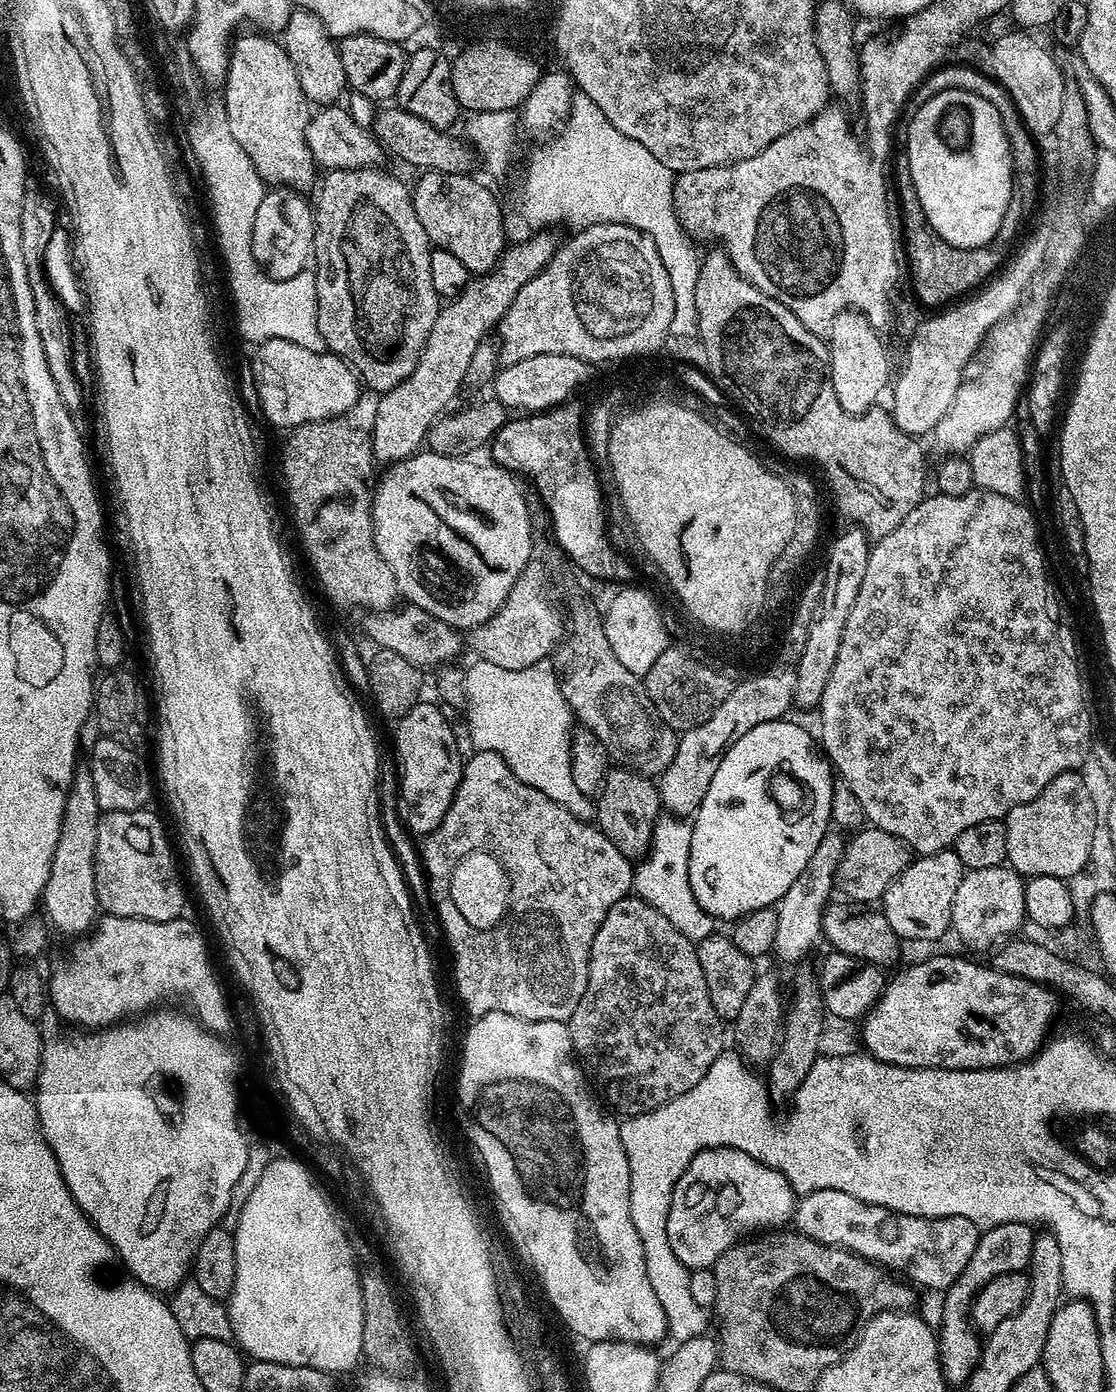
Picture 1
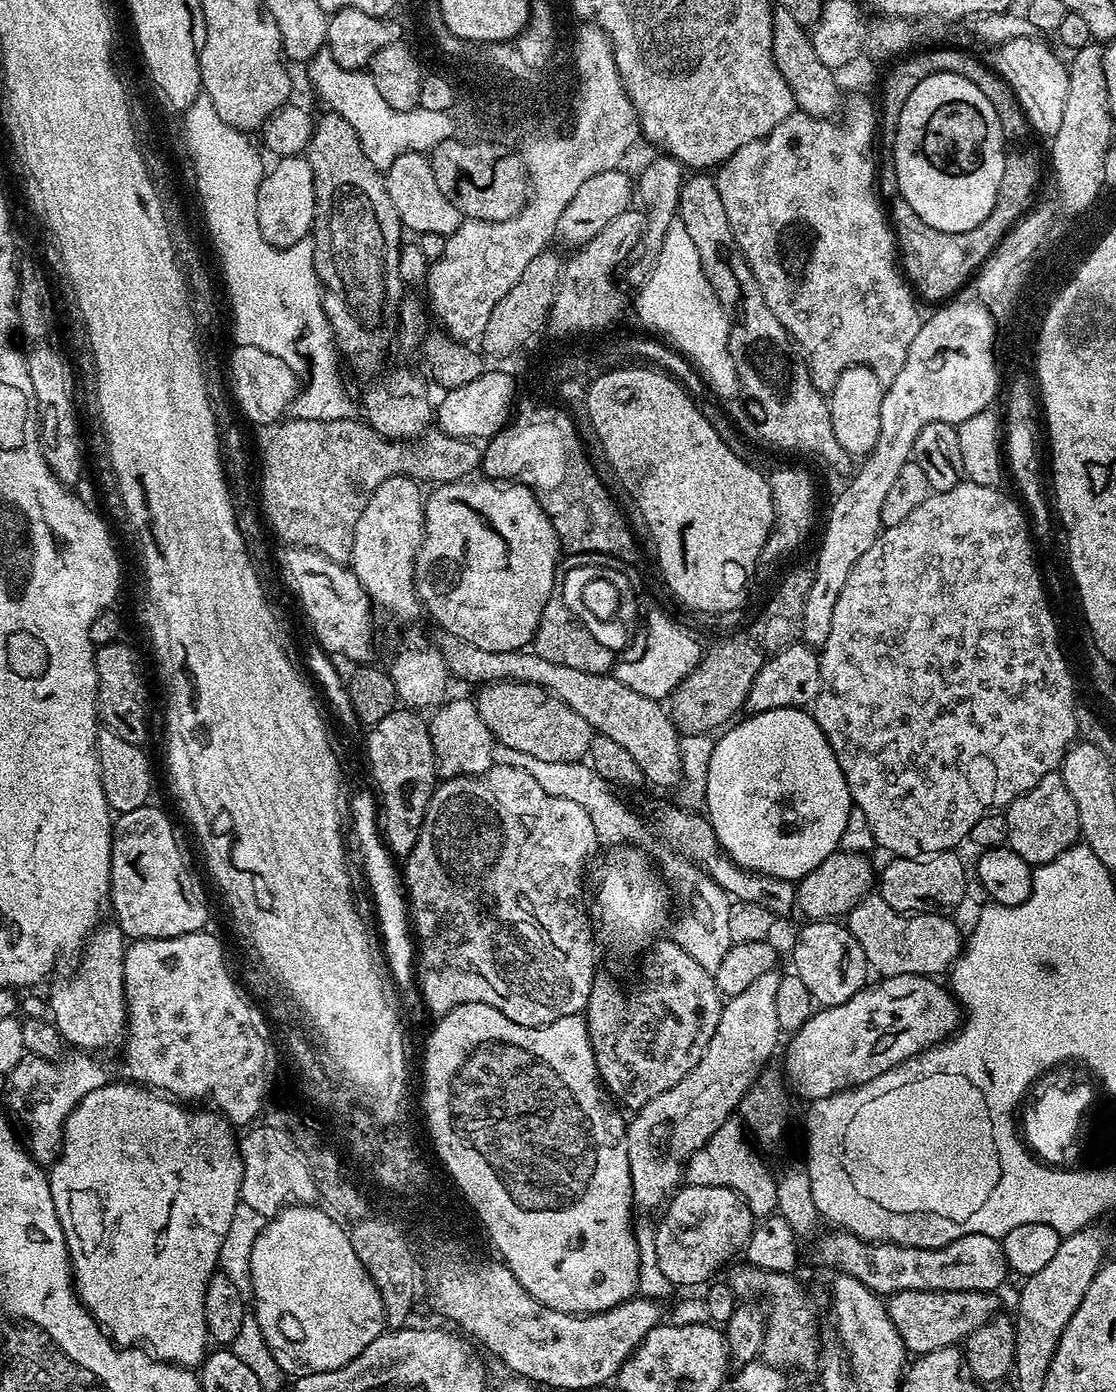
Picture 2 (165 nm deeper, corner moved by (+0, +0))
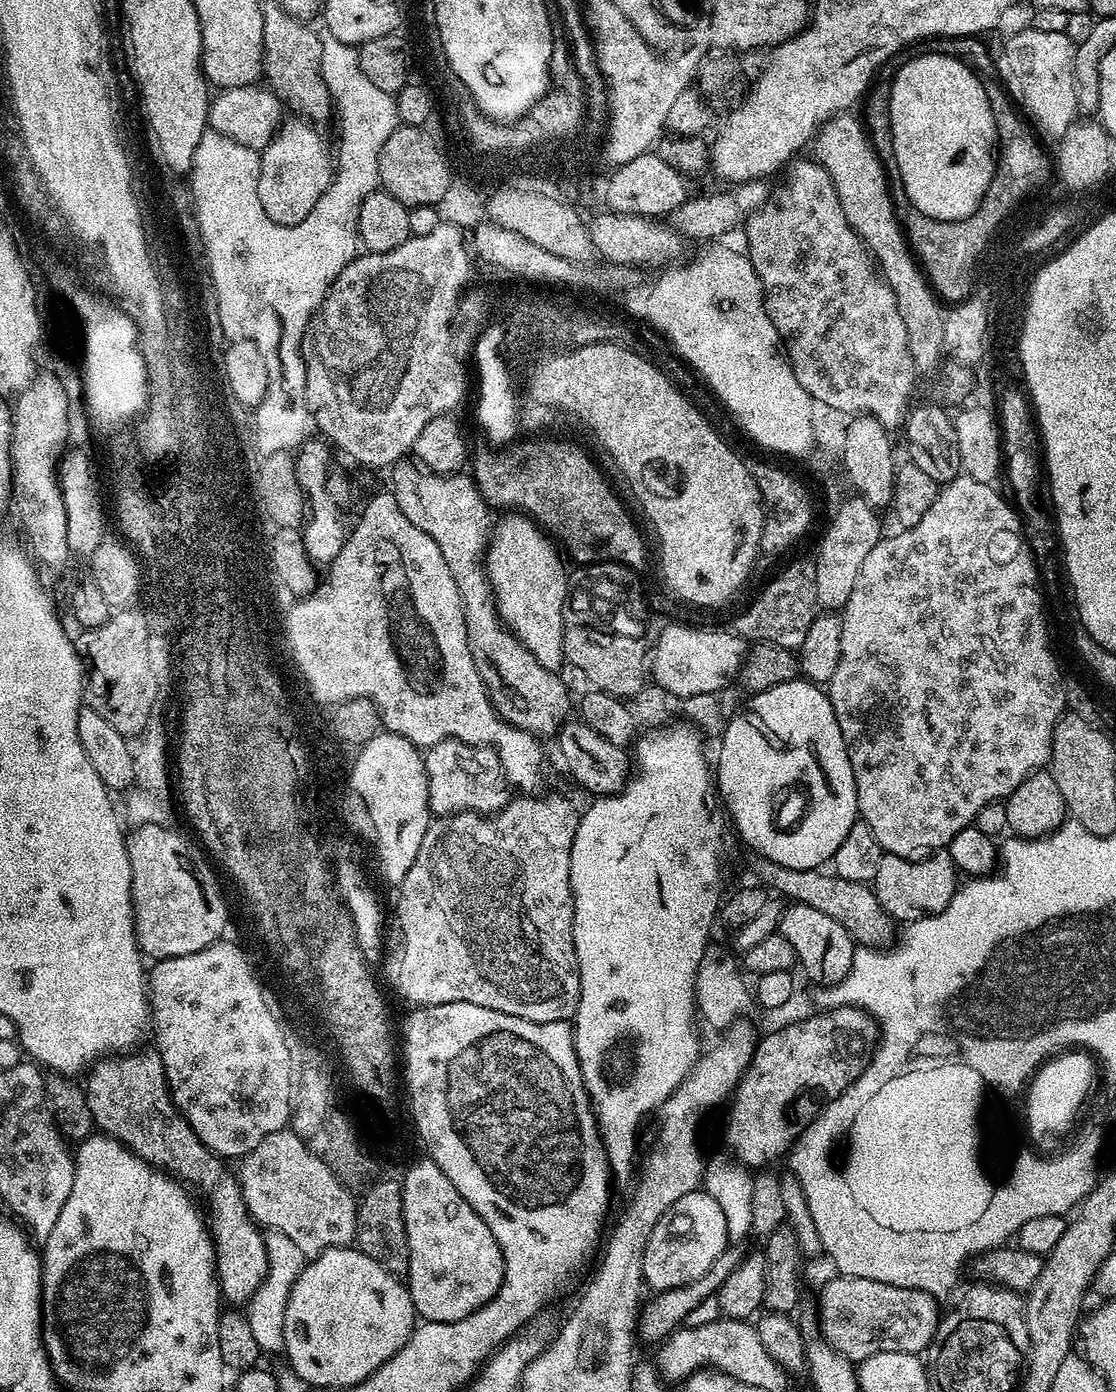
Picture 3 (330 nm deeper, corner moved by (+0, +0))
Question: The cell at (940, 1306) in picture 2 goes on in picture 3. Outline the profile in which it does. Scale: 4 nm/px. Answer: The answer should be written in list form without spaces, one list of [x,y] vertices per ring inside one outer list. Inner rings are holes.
[[[839,1274],[833,1275],[833,1277],[833,1280],[825,1282],[824,1289],[820,1292],[818,1323],[824,1341],[834,1350],[838,1350],[838,1354],[842,1354],[850,1361],[859,1362],[879,1352],[915,1352],[920,1354],[932,1343],[942,1319],[942,1311],[940,1312],[939,1306],[936,1305],[939,1304],[937,1297],[922,1290],[890,1286],[886,1282],[874,1282],[870,1278]]]

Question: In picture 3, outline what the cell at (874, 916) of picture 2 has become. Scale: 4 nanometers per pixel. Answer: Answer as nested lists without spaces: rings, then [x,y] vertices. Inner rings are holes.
[[[761,856],[752,859],[754,860],[750,864],[750,872],[759,879],[757,881],[763,887],[780,892],[781,894],[778,894],[781,897],[790,898],[789,901],[808,905],[812,909],[828,914],[830,918],[834,918],[846,929],[859,945],[863,947],[883,947],[893,939],[892,927],[894,927],[894,922],[882,910],[876,893],[868,884],[850,882],[848,879],[842,879],[834,874],[822,874],[823,871],[819,869],[800,871],[782,867],[781,864]]]

